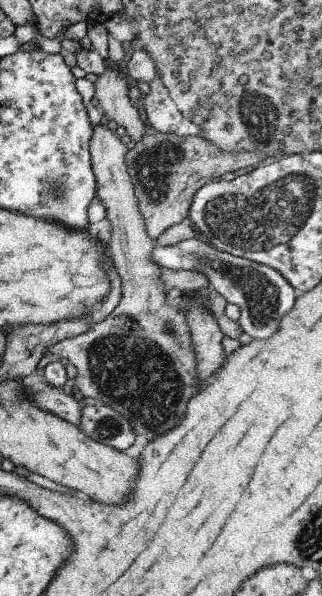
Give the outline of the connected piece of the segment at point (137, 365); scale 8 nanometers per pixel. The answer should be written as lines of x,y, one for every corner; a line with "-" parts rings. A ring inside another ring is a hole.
98,117
93,119
92,122
92,134
89,140
89,161
91,164
91,171
95,178
95,197
100,201
100,204
104,206
105,219
110,223
110,238
107,243
107,250
109,256
115,266
115,270
121,280
121,297
119,298
118,304
113,308
113,310
100,322
88,327
83,333
72,337
71,339
64,339
56,344
53,344
50,348
44,349
40,352
42,355
56,354
59,356
62,362
70,363
74,368
76,368
76,375
70,383
72,392
78,394
78,398
92,398
98,403
105,403
108,408
114,410
118,414
121,414
130,424
134,431
135,436
142,438
144,442
150,442
152,439
158,438
160,435
167,433
172,430
180,418
184,418
184,412
186,410
186,403
192,396
197,393
199,386
197,385
197,360
195,359
195,354
193,351
192,341
189,337
189,328
185,321
185,314
179,309
178,302
173,301
171,305
166,303
166,288
165,284
161,281
161,271
156,263
153,263
151,254
154,248
154,242
146,234
144,220
140,211
137,207
136,197
133,193
132,179
129,177
128,171
126,170
126,165
124,164
125,152
127,151
126,146
120,142
120,132
112,126
108,128
103,128
98,124

